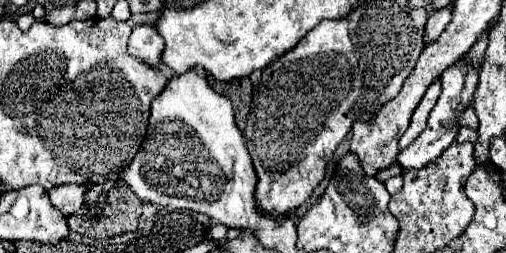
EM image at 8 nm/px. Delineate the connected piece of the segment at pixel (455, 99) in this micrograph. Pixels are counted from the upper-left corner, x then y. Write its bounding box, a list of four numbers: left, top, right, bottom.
[397,59,479,171]

